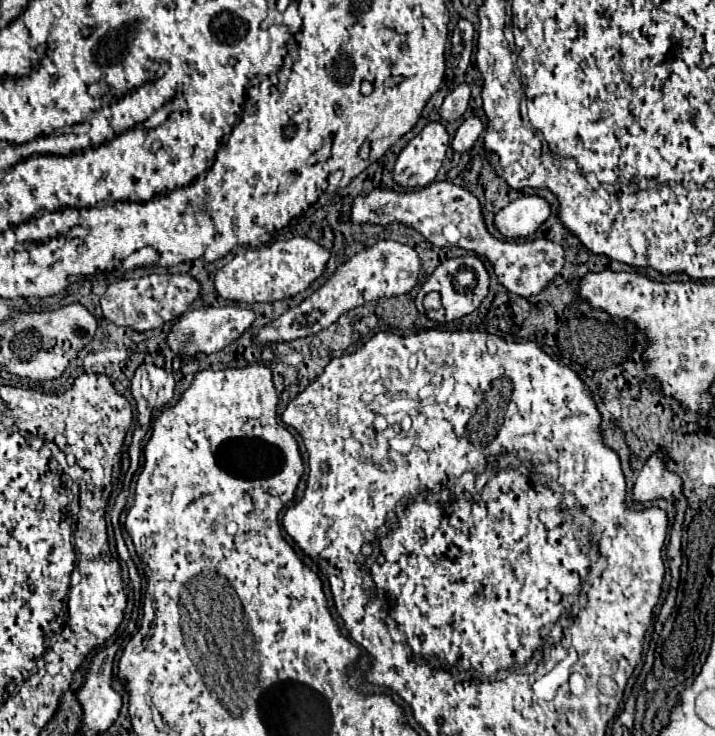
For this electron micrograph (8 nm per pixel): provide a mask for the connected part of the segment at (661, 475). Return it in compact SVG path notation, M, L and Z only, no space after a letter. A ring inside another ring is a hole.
M661 451L651 455L635 481L633 501L635 503L651 503L657 499L665 499L671 505L677 505L681 497L683 497L683 493L681 493L679 475L667 471Z

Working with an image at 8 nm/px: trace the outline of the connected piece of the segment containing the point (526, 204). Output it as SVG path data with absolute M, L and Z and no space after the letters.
M537 195L511 201L495 215L495 227L509 239L525 239L549 217L549 203Z

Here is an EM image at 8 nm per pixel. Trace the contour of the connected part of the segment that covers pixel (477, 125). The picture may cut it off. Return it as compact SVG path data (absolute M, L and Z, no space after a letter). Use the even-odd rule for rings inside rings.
M477 117L465 119L463 125L457 129L451 147L453 147L457 153L463 153L463 151L471 149L473 143L477 141L477 137L481 135L481 131L483 131L483 125L481 125L481 121L479 121Z

